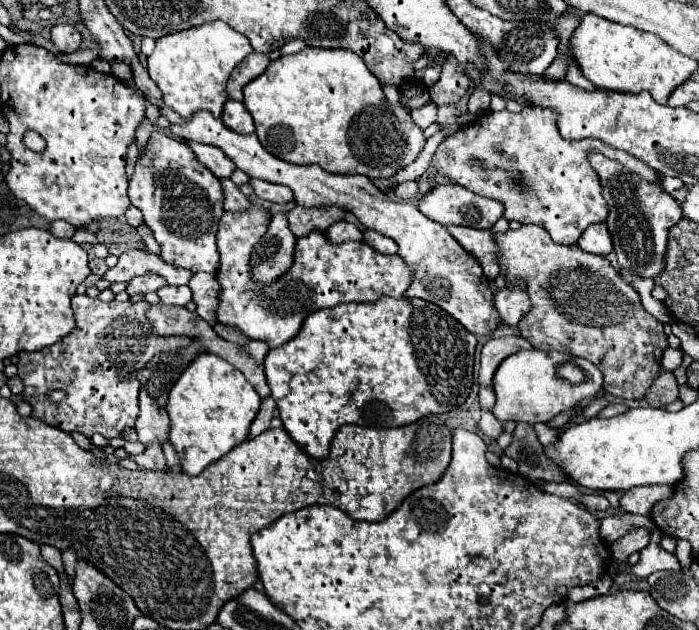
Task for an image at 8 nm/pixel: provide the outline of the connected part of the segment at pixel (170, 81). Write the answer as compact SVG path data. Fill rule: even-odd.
M225 21L203 23L199 27L157 39L155 51L147 57L147 69L163 93L163 103L177 111L183 119L189 119L199 109L207 109L213 113L213 117L221 117L227 101L225 83L235 65L251 51L253 49L247 37L231 29Z

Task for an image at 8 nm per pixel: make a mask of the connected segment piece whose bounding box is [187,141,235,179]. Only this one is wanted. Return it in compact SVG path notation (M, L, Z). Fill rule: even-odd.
M187 141L187 145L191 147L191 151L195 153L197 161L201 161L203 165L207 165L207 169L223 179L223 177L231 177L231 173L235 171L235 163L231 159L227 159L227 155L213 147L213 145L205 145L205 143L197 143L197 141Z

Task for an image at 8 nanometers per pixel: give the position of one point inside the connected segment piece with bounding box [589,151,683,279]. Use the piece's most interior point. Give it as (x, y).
(641, 215)

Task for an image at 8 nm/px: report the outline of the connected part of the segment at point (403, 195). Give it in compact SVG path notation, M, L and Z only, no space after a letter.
M407 181L407 183L401 183L401 185L397 185L393 191L395 191L395 195L397 195L399 199L405 199L405 201L409 201L409 199L413 199L413 197L417 195L417 189L419 189L417 181Z

